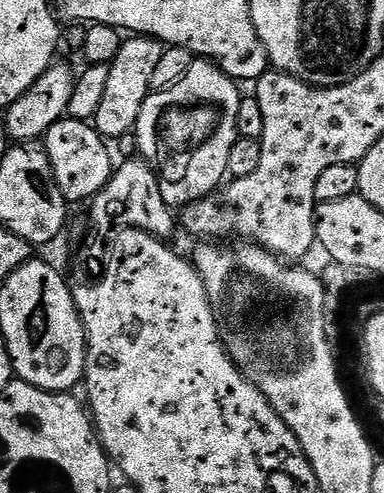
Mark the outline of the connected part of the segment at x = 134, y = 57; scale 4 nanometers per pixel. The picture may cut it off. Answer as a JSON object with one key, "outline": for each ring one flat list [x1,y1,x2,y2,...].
{"outline":[[129,37,122,42,119,53,109,64,107,90,103,92,103,102,99,104,99,113,91,120,97,132,106,140,114,141,120,135,125,135,136,128,139,113,147,101,154,86,153,78,157,75,157,66,164,57,166,48,160,39,152,37]]}

